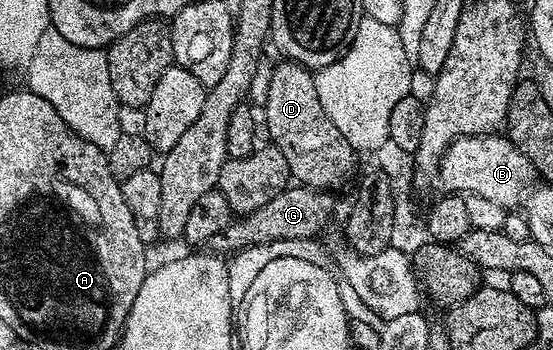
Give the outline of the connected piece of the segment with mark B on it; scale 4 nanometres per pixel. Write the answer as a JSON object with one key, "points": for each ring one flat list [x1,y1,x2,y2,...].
{"points":[[492,132,486,136,457,139,439,162,438,185,443,185,444,191,458,192,463,196,485,196,485,200,493,200,493,204,501,204,505,208,518,207,515,205,518,202,520,205,521,199,532,189,537,175,533,164,529,164,511,139,499,136]]}

